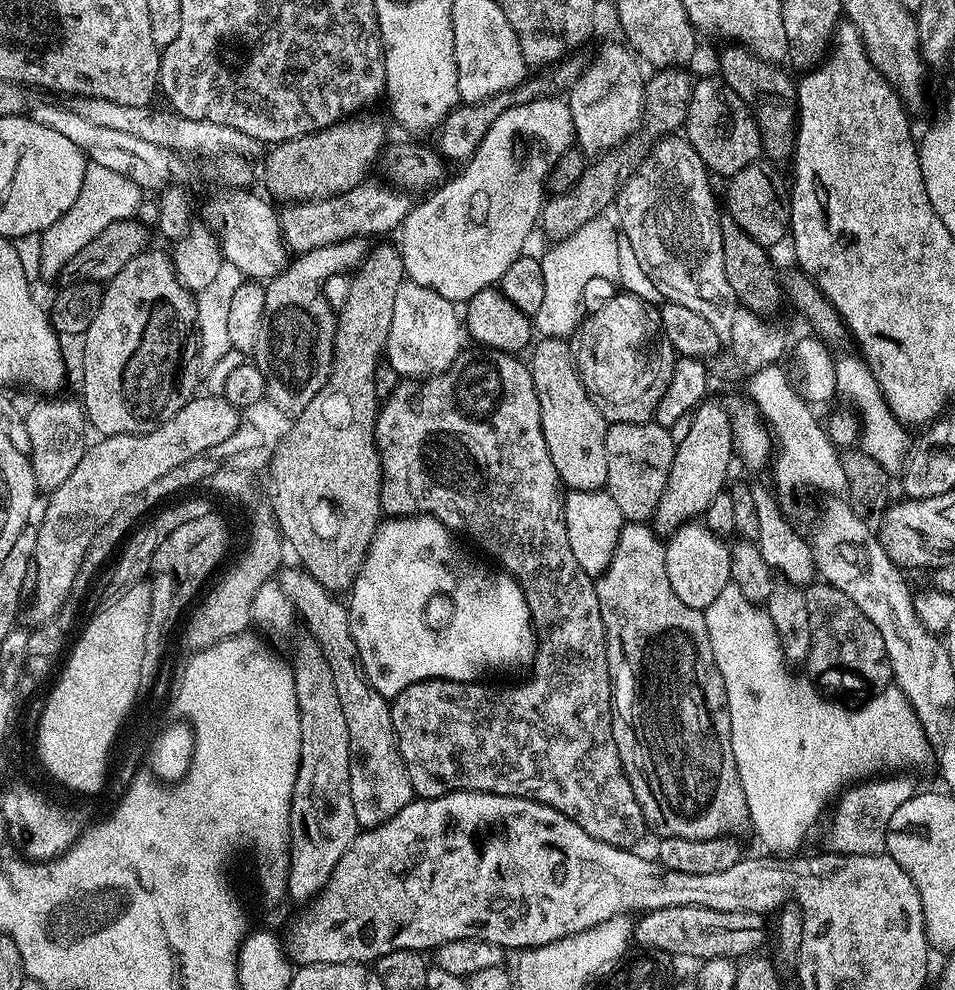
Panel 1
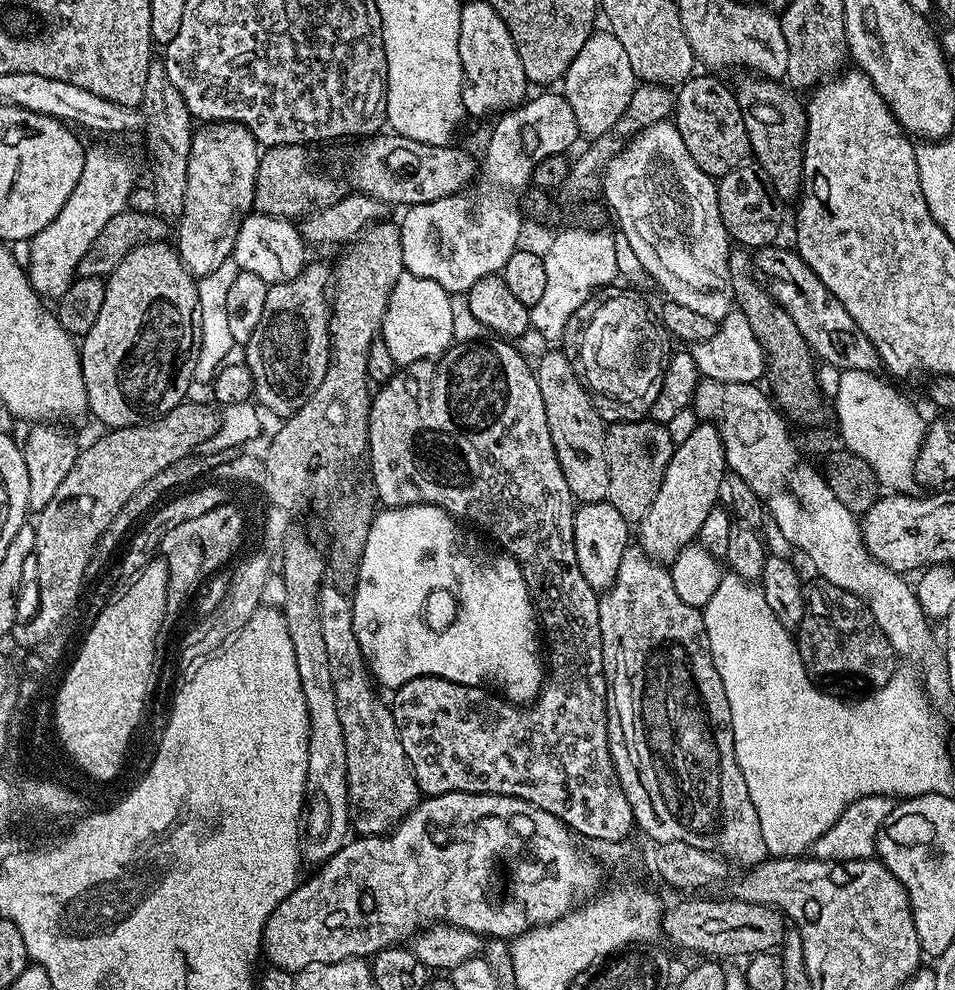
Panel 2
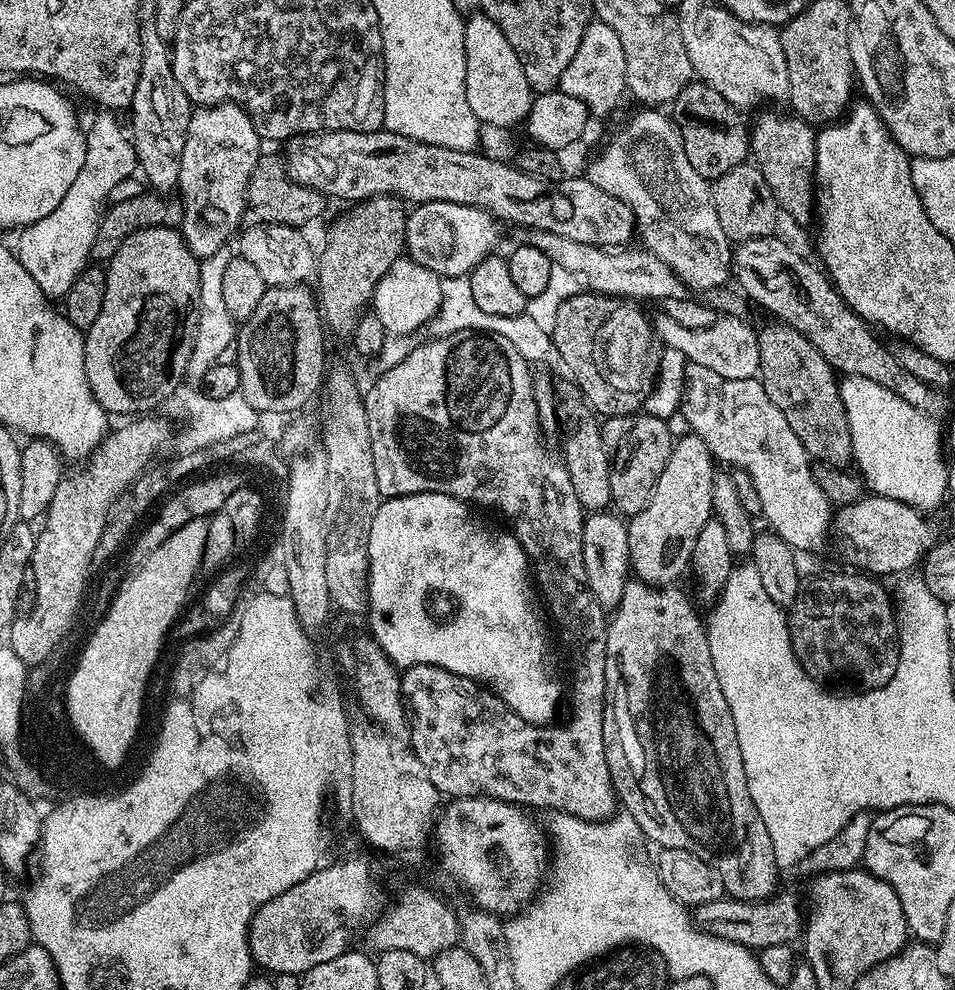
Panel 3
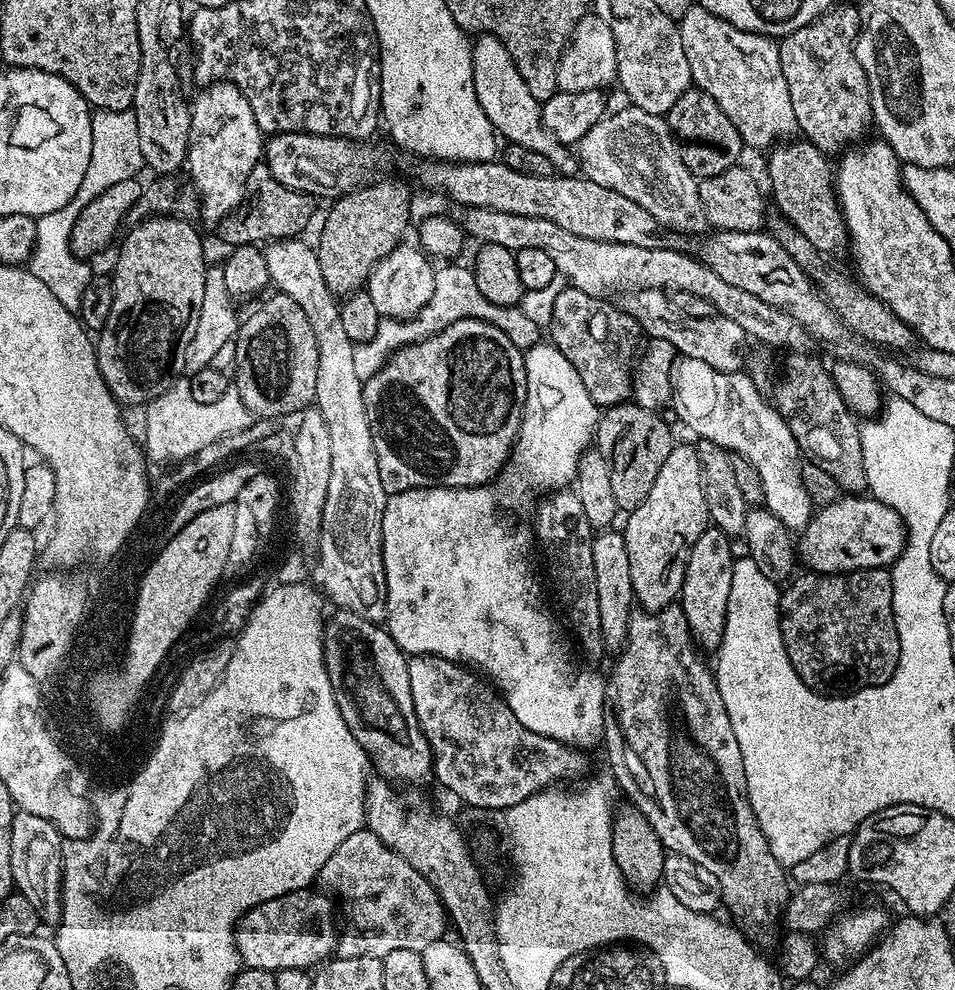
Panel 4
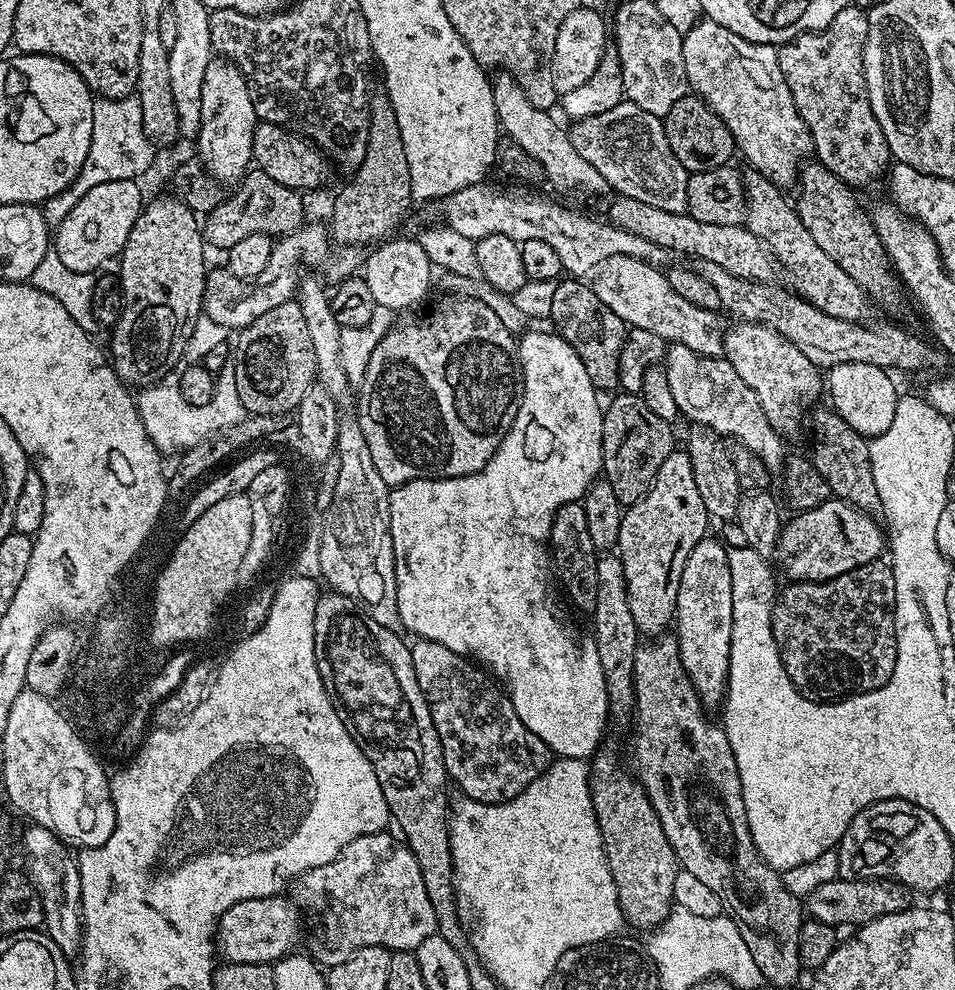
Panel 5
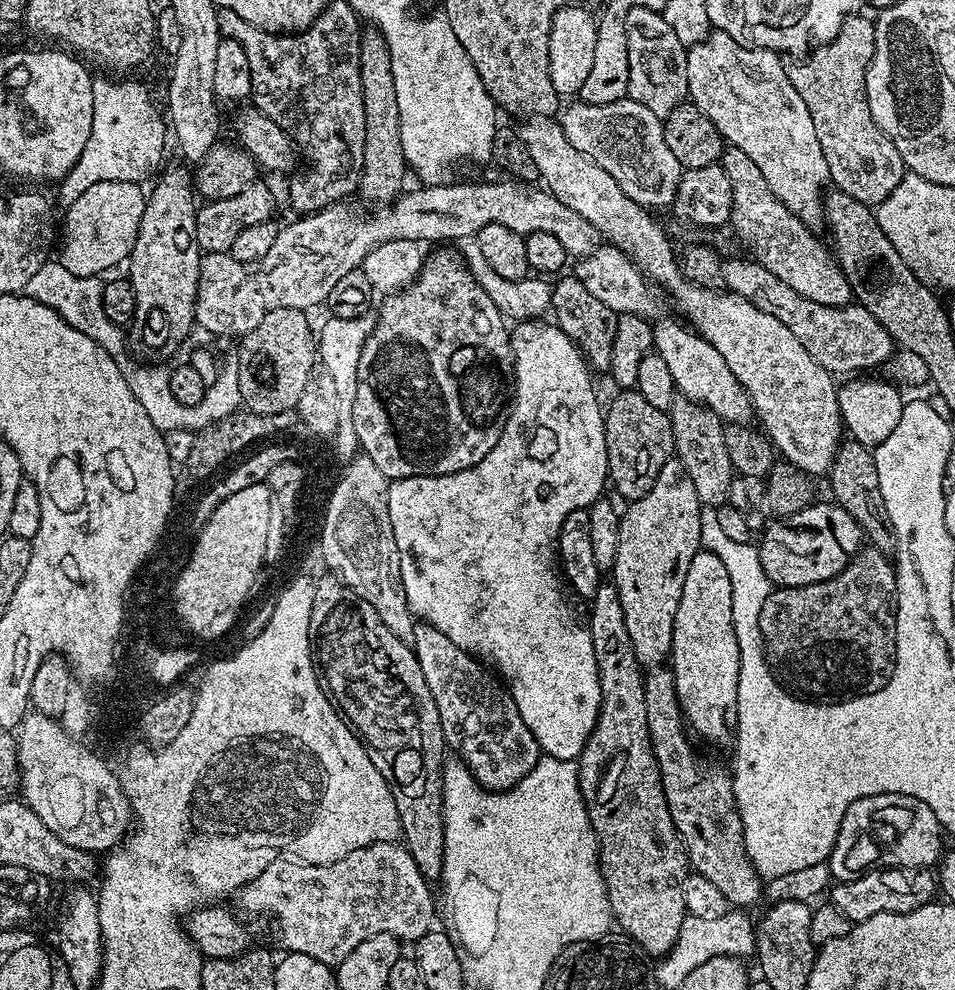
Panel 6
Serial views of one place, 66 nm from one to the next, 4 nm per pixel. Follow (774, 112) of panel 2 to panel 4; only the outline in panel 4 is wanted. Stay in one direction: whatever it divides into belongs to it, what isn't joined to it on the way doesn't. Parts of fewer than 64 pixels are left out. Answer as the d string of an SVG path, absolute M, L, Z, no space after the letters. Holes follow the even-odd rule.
M792 138L789 139L787 142L780 142L775 145L767 153L768 156L768 176L772 179L772 192L770 188L770 200L776 203L776 206L779 210L777 210L785 220L791 224L797 232L807 238L812 247L816 248L817 251L821 254L829 254L828 252L840 252L849 247L850 241L848 238L848 227L846 226L846 222L844 221L844 214L840 210L840 201L836 199L836 185L834 183L834 168L833 165L830 163L828 165L829 157L818 150L818 146L814 146L810 143L810 141L803 139L803 138Z

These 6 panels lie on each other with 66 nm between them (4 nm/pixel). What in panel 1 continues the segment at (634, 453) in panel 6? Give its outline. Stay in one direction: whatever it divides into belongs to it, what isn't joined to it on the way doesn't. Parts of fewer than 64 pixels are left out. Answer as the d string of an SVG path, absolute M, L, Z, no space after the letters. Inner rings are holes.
M649 422L609 423L606 430L606 462L608 483L606 491L613 496L622 510L625 521L648 522L655 517L658 504L670 478L670 466L674 462L677 441L673 433L662 425Z

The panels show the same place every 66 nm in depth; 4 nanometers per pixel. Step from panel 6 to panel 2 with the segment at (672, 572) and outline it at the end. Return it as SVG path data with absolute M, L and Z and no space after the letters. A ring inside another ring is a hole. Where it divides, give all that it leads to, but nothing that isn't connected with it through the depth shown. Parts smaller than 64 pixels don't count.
M711 422L697 423L697 428L677 443L672 449L672 457L666 468L662 486L646 518L638 522L640 540L638 546L657 564L671 565L679 552L691 545L702 530L706 514L717 507L722 489L726 484L728 463L724 457L724 443L720 432Z

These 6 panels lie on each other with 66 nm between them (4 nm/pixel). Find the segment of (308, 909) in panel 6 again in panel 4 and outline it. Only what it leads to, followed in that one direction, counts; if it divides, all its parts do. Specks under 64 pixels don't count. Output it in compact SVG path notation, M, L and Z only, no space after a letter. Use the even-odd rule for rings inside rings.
M367 826L350 834L350 838L330 854L326 866L322 866L318 884L339 901L343 919L344 916L348 919L336 942L336 956L382 958L390 954L390 950L421 953L430 942L445 939L444 927L449 927L450 919L434 886Z

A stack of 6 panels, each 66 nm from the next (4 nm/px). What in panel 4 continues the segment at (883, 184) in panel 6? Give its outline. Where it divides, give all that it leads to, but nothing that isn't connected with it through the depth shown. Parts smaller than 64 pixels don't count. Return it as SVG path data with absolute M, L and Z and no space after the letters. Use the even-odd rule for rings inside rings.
M839 4L829 8L817 20L802 26L802 30L794 30L779 41L782 78L786 78L786 90L790 90L790 106L794 106L799 135L825 154L840 154L849 146L859 145L869 135L868 127L871 129L874 124L868 75L856 57L856 39L860 33L862 12L857 5L855 8L852 4Z

